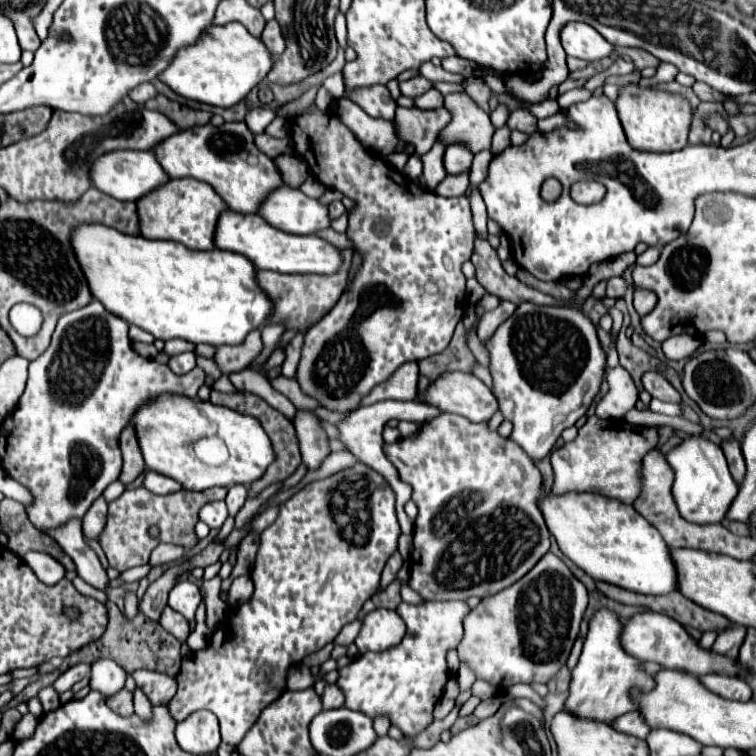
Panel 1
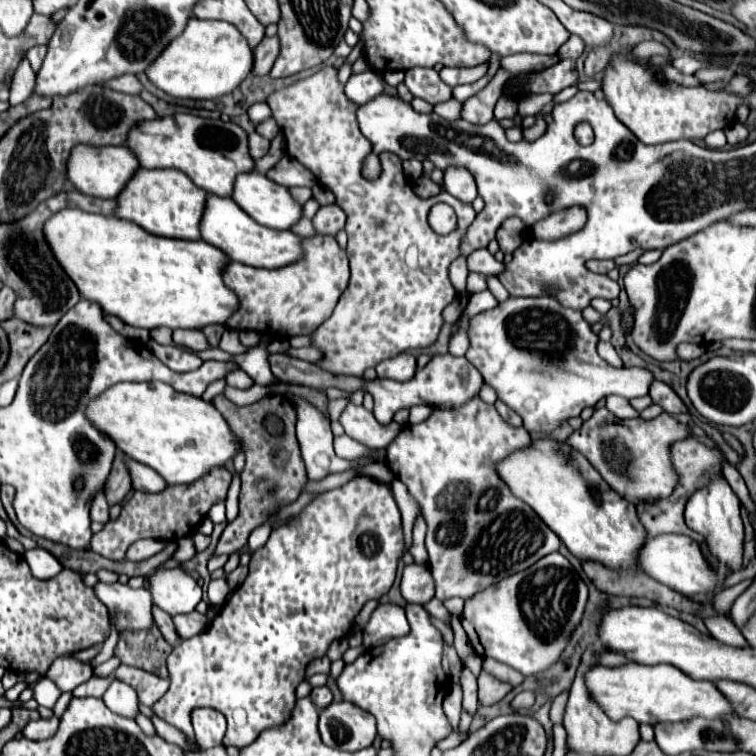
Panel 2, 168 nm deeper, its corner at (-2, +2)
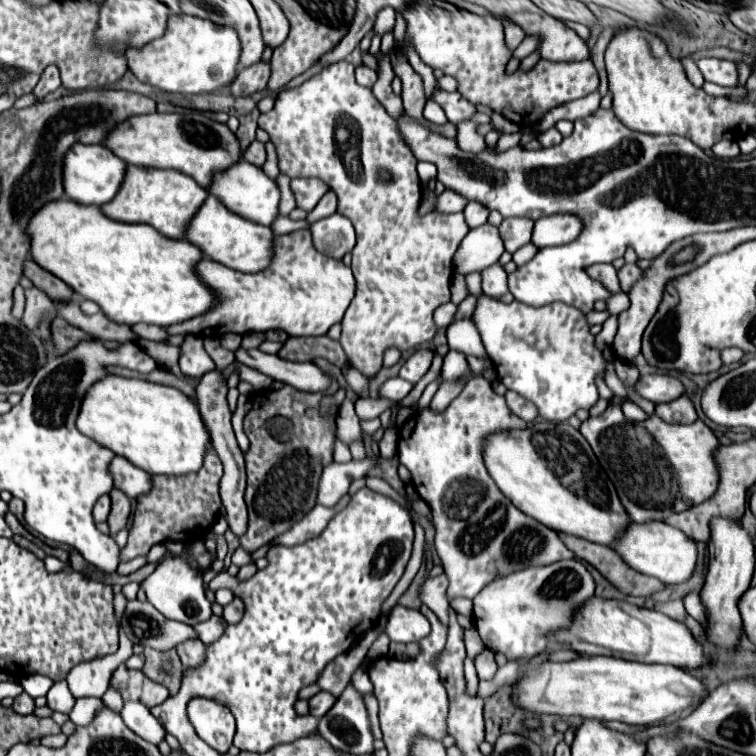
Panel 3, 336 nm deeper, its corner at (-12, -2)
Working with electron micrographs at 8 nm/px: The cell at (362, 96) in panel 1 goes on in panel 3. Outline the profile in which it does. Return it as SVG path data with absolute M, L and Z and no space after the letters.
M364 64L362 66L356 66L356 82L358 84L362 84L366 88L372 88L376 80L378 80L378 74L372 68L368 68Z

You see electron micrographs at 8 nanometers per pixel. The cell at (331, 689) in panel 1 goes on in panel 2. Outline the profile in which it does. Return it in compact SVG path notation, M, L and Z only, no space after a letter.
M318 686L318 688L312 688L310 698L312 698L312 700L314 700L314 704L322 710L322 708L326 708L326 706L334 700L334 694L330 692L330 688L328 688L328 686Z

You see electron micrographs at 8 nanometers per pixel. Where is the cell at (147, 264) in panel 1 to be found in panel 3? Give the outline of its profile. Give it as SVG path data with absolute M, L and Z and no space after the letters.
M64 198L52 204L44 204L44 208L32 216L32 224L28 224L28 236L32 238L32 260L36 260L36 264L54 276L60 276L82 298L96 302L100 310L116 324L132 326L146 322L166 328L204 314L214 306L214 292L198 280L194 270L202 258L202 252L186 240L168 240L152 226L114 222L96 206L82 206Z

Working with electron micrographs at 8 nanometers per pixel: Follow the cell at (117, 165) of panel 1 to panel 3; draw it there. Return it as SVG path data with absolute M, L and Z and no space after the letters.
M76 144L64 156L64 196L80 202L102 206L114 198L122 180L124 180L126 164L114 156L104 144Z

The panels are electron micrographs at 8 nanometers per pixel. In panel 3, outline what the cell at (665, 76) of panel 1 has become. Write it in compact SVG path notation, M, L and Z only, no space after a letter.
M700 58L696 60L696 66L700 68L700 72L708 82L714 82L718 86L728 86L728 88L738 86L738 70L736 64L730 60Z

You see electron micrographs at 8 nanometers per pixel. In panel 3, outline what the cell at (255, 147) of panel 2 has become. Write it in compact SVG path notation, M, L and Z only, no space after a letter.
M254 140L246 150L244 150L244 160L254 164L254 166L262 166L264 160L266 160L266 150L264 150L264 144Z

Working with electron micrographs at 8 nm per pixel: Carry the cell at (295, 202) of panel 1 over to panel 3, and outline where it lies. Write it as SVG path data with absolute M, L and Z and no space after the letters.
M240 160L240 164L232 164L232 168L228 168L228 172L220 172L220 176L212 176L212 188L208 188L208 192L212 196L218 196L218 200L224 202L228 210L234 210L238 216L244 216L252 222L270 226L278 216L278 186L262 172L262 168L252 166L246 160Z

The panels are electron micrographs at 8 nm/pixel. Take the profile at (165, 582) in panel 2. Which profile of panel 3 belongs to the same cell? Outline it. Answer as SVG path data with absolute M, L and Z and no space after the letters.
M174 556L164 558L156 566L156 570L146 580L140 582L140 586L146 592L148 602L170 620L178 620L178 622L194 626L212 616L210 602L202 588L202 570L192 568L184 558L174 558Z

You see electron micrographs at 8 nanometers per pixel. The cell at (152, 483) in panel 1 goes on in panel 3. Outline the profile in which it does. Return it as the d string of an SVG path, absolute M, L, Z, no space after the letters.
M122 456L112 458L108 472L112 472L114 488L120 488L120 492L124 492L130 500L138 498L140 494L148 492L148 488L150 488L150 474L136 468Z

